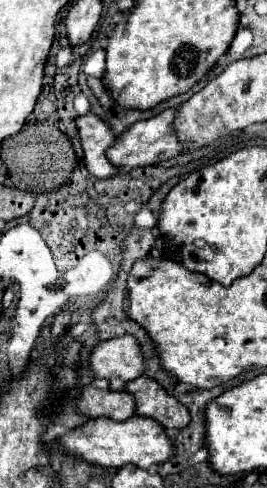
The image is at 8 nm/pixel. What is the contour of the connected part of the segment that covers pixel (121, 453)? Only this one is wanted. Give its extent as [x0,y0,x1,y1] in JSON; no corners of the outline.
[59,416,173,470]

